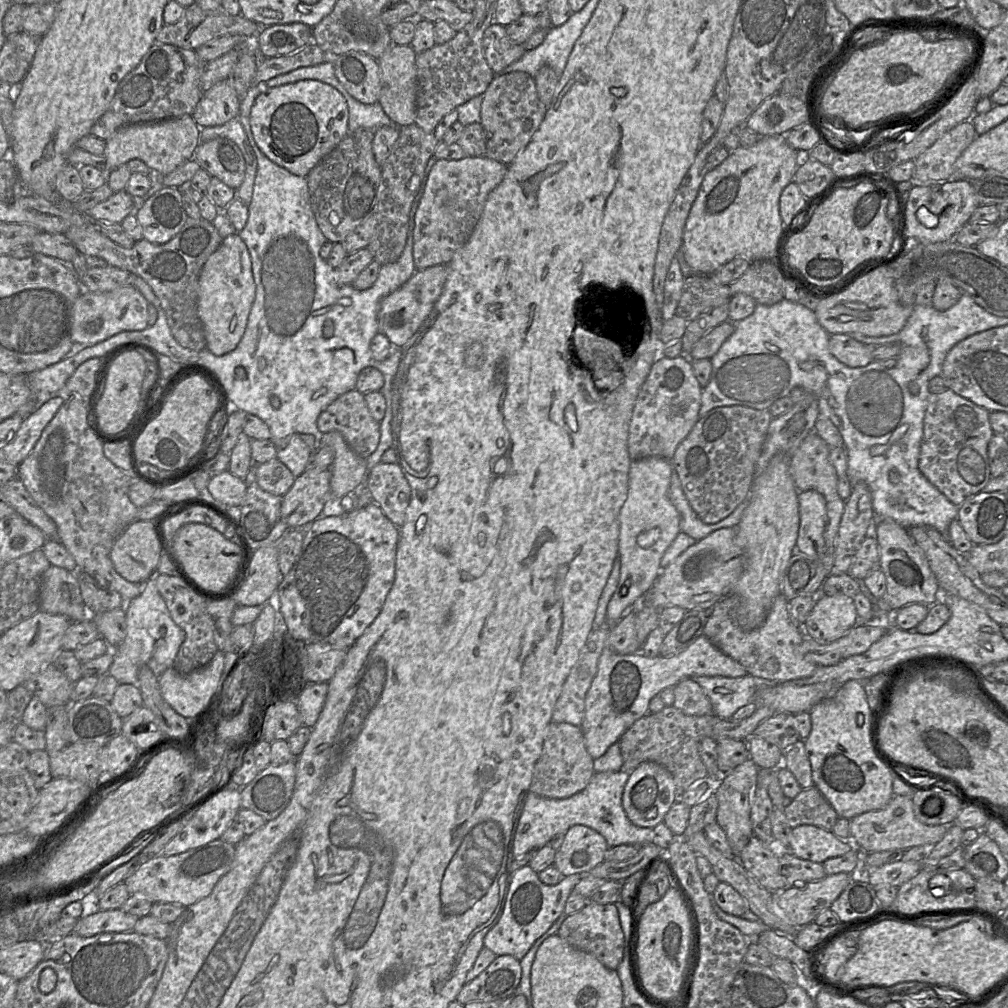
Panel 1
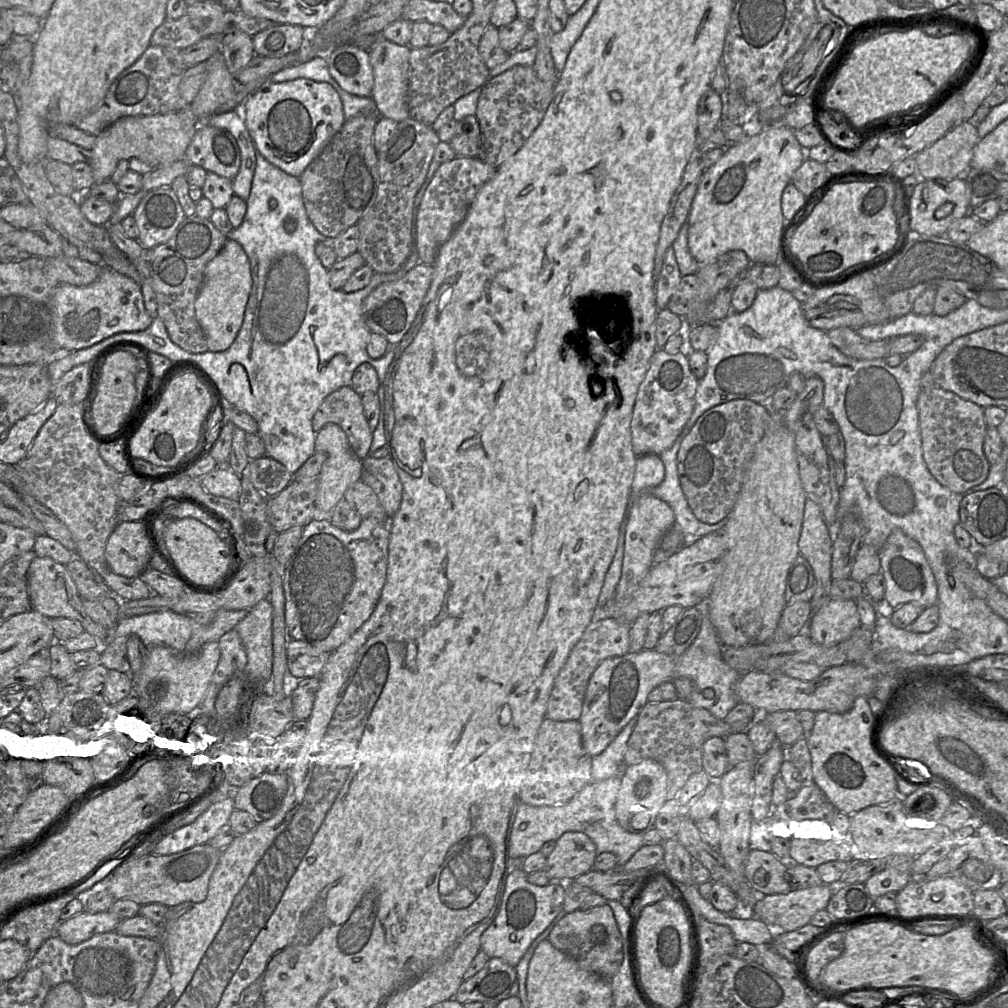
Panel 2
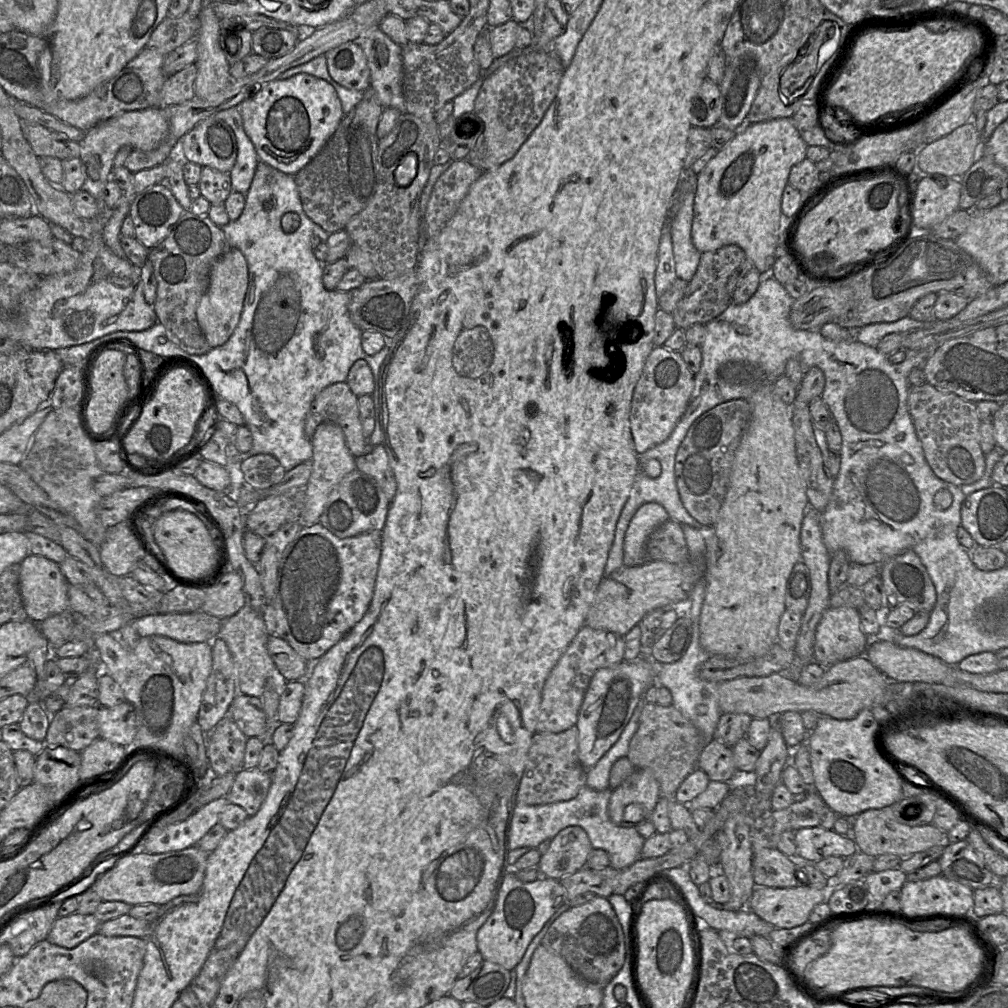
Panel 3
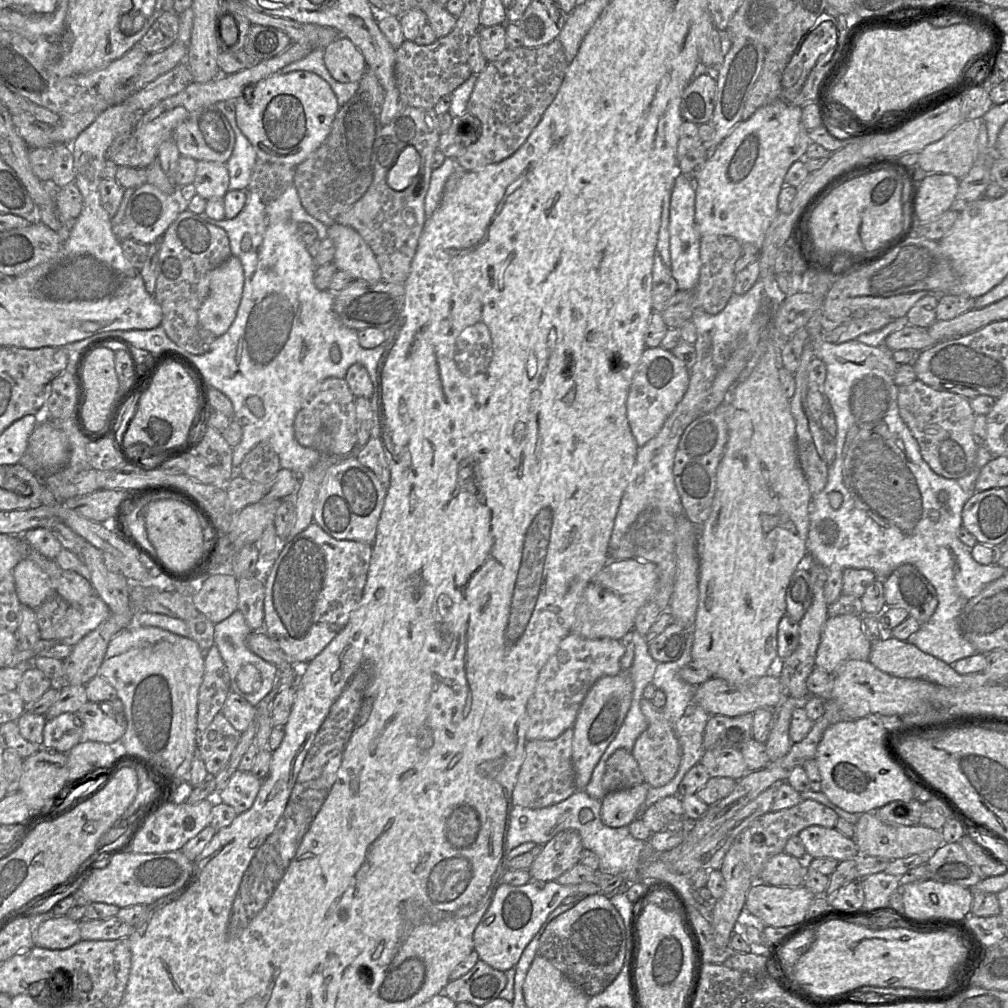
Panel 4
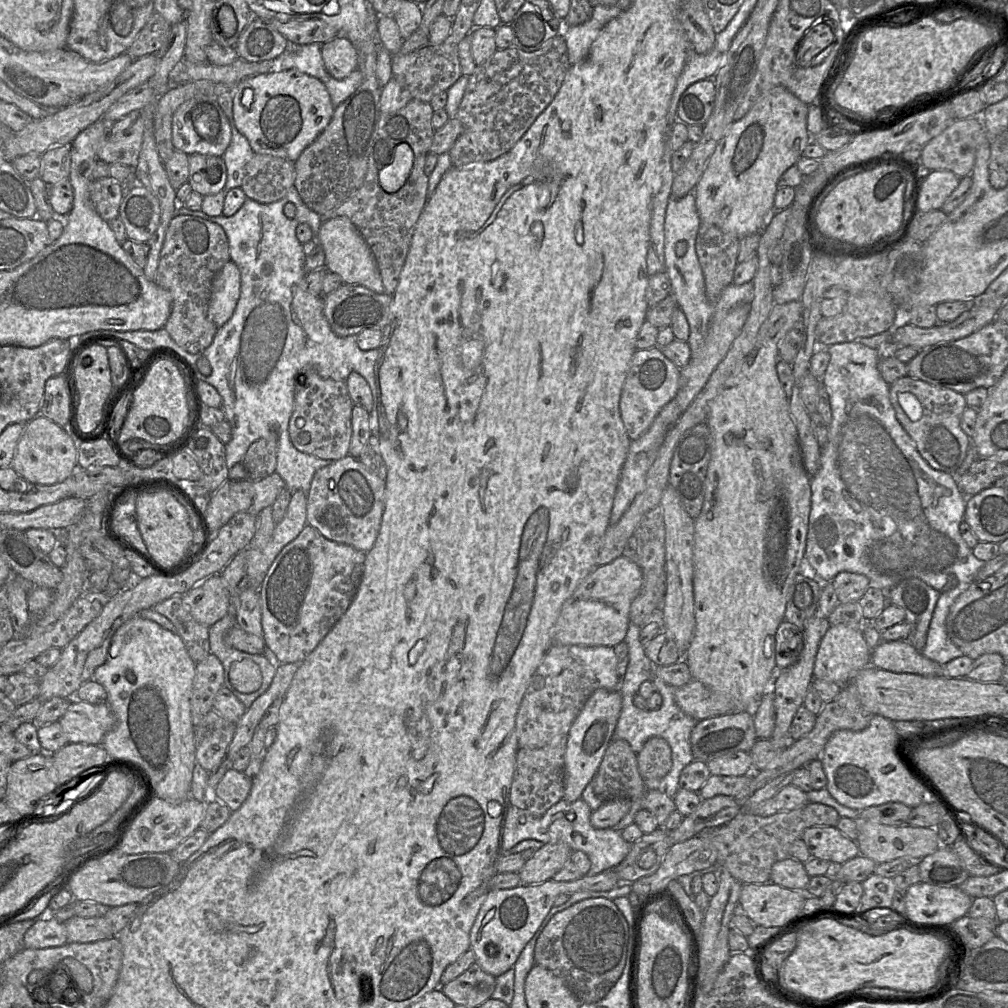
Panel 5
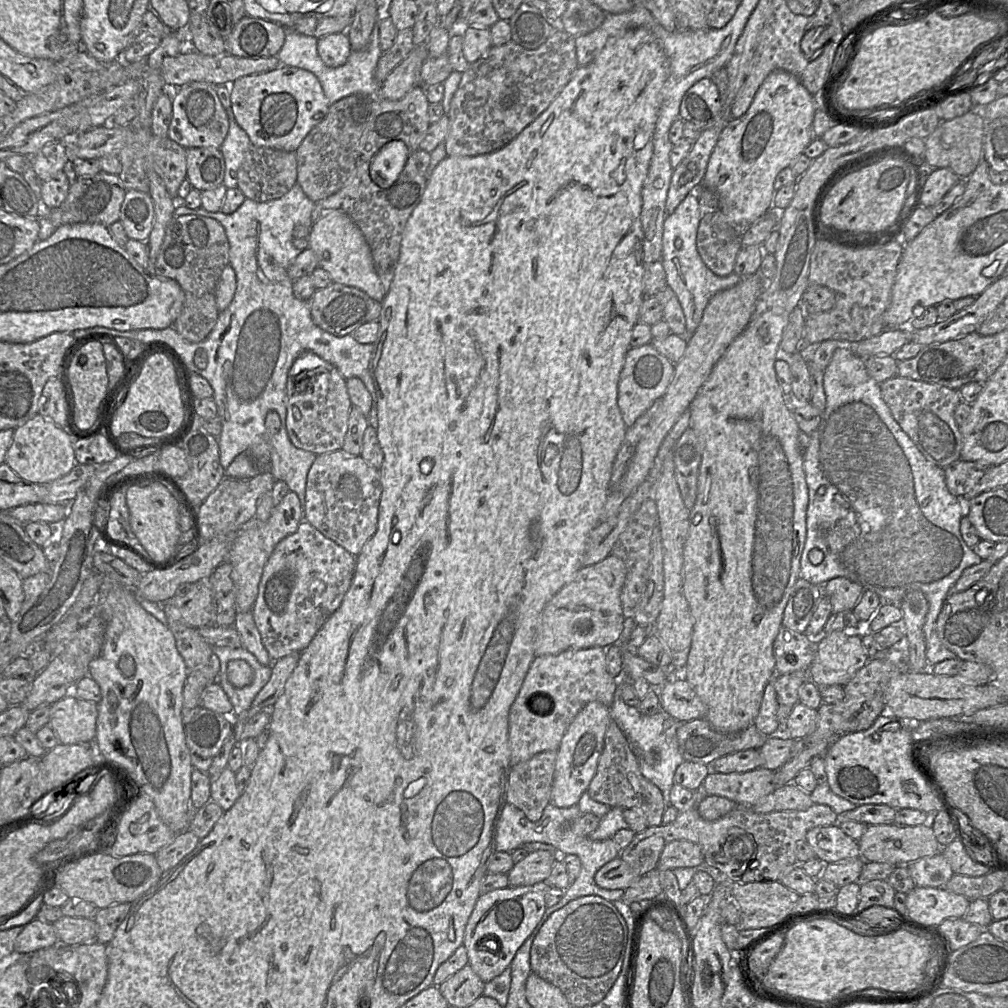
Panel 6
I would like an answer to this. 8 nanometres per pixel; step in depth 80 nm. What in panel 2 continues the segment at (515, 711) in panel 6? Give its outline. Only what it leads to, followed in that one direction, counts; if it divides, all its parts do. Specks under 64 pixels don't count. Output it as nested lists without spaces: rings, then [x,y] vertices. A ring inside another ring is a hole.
[[[609,618],[594,619],[585,629],[579,641],[572,648],[566,662],[557,675],[554,685],[549,696],[546,710],[546,719],[553,722],[579,721],[584,697],[589,680],[600,665],[600,663],[608,658],[620,657],[630,651],[630,625]]]

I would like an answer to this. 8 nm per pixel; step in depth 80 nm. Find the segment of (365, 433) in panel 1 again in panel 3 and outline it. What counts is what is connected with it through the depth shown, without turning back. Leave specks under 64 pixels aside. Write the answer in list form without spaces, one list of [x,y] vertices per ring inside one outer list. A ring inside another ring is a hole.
[[[346,382],[324,388],[313,400],[306,415],[304,432],[312,439],[317,427],[325,422],[338,425],[344,434],[350,453],[356,458],[368,450],[368,439],[363,434],[358,397]]]

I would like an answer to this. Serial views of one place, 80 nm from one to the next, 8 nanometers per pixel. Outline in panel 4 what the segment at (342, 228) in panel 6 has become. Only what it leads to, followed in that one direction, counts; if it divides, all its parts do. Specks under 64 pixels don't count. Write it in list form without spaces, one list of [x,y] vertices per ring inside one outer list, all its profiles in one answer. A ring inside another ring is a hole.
[[[334,223],[327,227],[327,234],[335,246],[332,262],[337,270],[347,272],[354,280],[371,283],[382,280],[373,251],[355,229]]]

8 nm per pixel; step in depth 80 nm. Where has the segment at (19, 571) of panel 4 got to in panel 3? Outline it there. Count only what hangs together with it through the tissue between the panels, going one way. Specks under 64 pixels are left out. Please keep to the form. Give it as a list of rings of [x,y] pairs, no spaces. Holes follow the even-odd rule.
[[[37,555],[26,557],[21,563],[19,591],[28,619],[36,624],[50,616],[72,611],[68,598],[68,582],[58,564]]]

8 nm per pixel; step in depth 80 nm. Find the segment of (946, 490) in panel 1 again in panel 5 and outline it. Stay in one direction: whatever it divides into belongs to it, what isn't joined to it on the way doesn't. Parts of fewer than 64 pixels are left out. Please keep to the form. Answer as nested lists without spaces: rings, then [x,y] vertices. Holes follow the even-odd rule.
[[[904,376],[889,384],[890,401],[895,410],[896,418],[909,436],[916,443],[921,456],[934,469],[955,476],[959,473],[969,446],[971,438],[961,428],[961,417],[967,407],[965,395],[948,388],[939,388],[923,380]]]

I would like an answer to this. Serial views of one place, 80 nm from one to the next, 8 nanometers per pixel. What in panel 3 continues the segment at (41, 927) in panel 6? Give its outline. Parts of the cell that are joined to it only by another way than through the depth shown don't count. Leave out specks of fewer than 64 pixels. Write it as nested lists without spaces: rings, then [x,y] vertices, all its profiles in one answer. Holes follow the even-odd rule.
[[[73,913],[58,917],[46,939],[57,946],[73,948],[97,934],[100,925],[101,922],[93,914]]]

